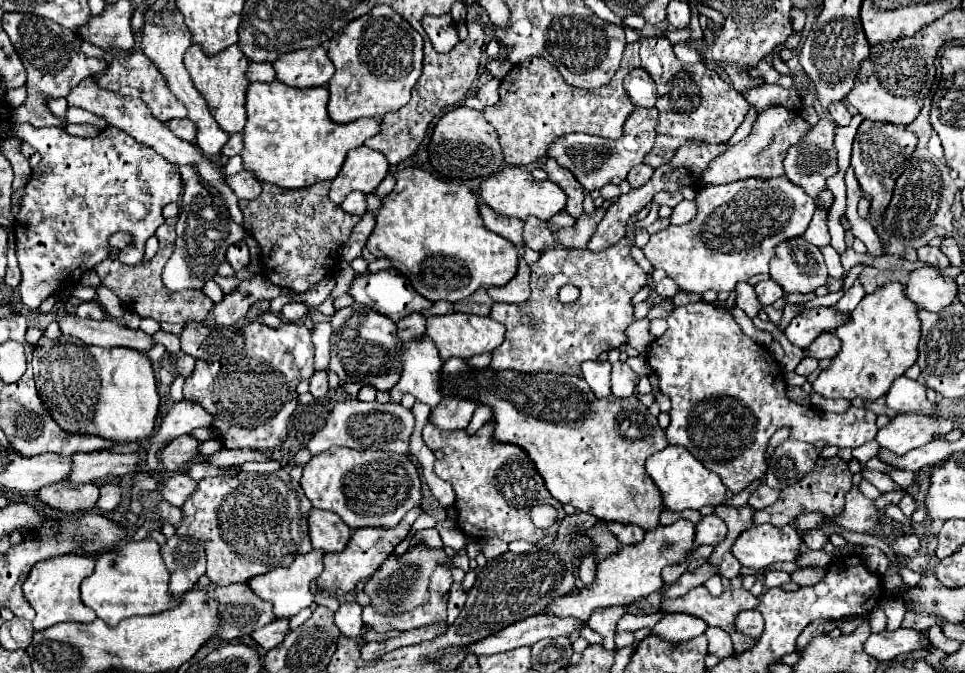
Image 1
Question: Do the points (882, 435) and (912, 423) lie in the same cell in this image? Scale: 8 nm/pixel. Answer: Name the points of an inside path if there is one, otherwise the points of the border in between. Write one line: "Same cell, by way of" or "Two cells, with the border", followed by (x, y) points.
Same cell, by way of (897, 436)

